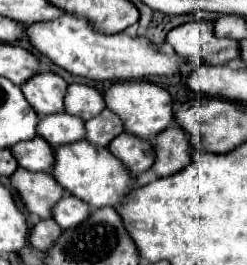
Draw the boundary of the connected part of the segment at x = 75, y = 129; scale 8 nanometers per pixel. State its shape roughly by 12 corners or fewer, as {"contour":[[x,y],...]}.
{"contour":[[68,113],[46,115],[38,135],[52,147],[86,139],[84,121]]}

